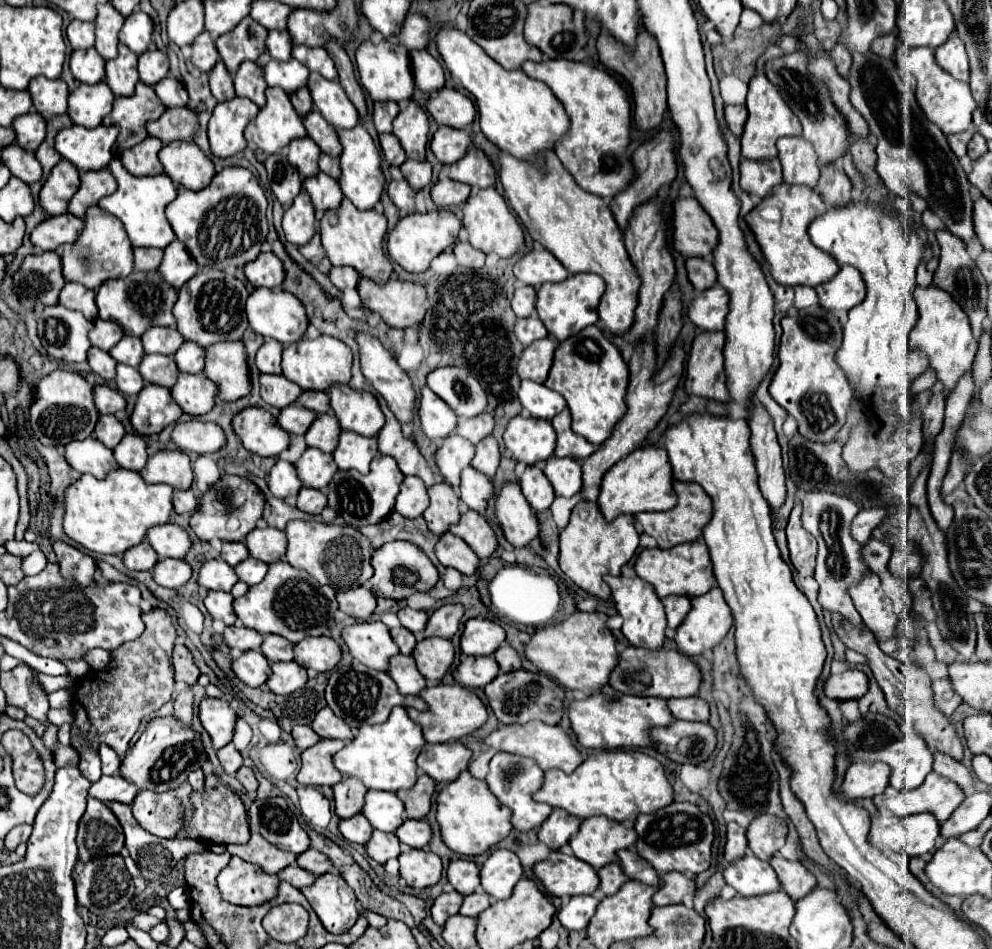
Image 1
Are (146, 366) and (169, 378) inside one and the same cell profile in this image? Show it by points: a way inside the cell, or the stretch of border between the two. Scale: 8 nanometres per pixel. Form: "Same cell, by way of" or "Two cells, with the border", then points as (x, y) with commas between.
Same cell, by way of (155, 377)

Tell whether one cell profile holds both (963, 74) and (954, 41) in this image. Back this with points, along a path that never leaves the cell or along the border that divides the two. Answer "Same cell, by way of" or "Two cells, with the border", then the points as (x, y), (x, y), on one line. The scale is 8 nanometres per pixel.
Same cell, by way of (958, 75)

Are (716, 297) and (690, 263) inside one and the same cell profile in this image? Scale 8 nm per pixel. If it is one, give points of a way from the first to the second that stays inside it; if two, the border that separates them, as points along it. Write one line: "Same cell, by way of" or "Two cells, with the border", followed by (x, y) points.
Two cells, with the border (697, 294), (704, 292), (709, 288), (712, 288), (713, 286), (715, 286), (716, 283), (718, 283)

